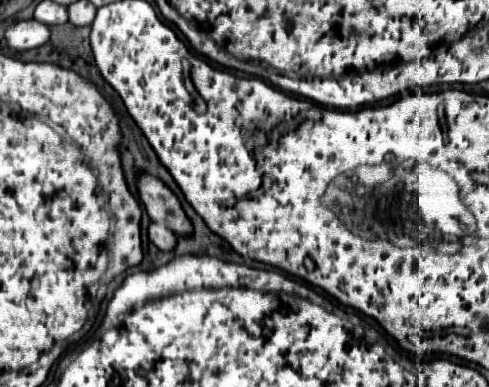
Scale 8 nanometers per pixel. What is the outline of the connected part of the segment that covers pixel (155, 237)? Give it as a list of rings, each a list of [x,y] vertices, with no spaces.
[[[151,222],[147,228],[147,234],[149,234],[149,240],[157,248],[161,248],[161,250],[173,250],[175,248],[175,234],[167,226]]]

